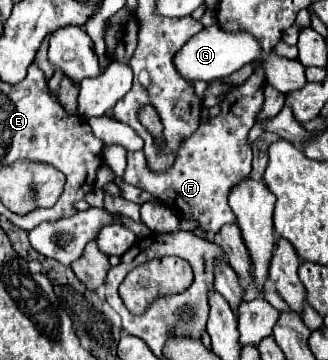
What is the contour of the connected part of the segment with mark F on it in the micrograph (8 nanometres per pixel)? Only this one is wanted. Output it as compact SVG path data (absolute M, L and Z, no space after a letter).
M254 61L254 73L244 83L232 87L224 95L224 99L220 101L220 115L202 121L200 127L194 131L194 135L184 141L180 149L178 149L176 161L170 167L168 173L152 173L152 171L148 171L148 165L142 150L128 152L126 171L122 175L122 181L148 191L156 201L162 201L164 205L172 207L180 217L192 217L198 223L198 227L204 229L210 237L214 237L224 225L236 223L234 213L228 209L226 195L228 195L228 189L232 185L236 185L236 181L244 179L244 175L250 173L252 145L248 143L248 133L250 133L252 125L256 123L256 117L258 117L258 113L262 111L262 105L264 105L264 83L266 83L264 65L260 65L260 61Z

